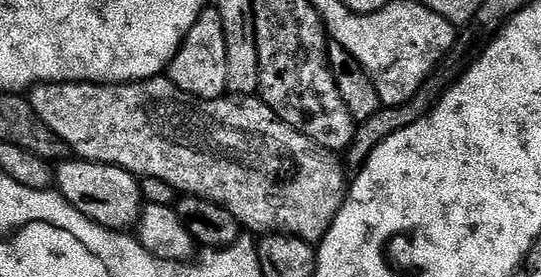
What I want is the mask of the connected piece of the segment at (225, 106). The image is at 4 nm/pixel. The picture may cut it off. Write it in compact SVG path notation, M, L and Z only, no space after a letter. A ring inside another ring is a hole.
M160 76L146 78L143 82L53 82L45 86L36 86L30 91L29 101L35 110L35 115L52 130L55 135L66 144L72 151L75 150L84 162L103 162L107 166L119 166L122 170L138 176L140 179L156 178L165 180L177 192L197 198L207 198L225 207L233 216L237 216L240 227L256 230L256 235L266 236L269 234L293 234L296 238L303 238L306 242L318 243L327 234L327 229L333 224L337 212L343 206L345 197L345 182L343 186L343 166L339 163L340 155L334 150L327 150L321 144L317 144L309 136L295 130L288 122L282 122L269 108L255 96L224 96L204 100L192 98L184 94L170 77Z

